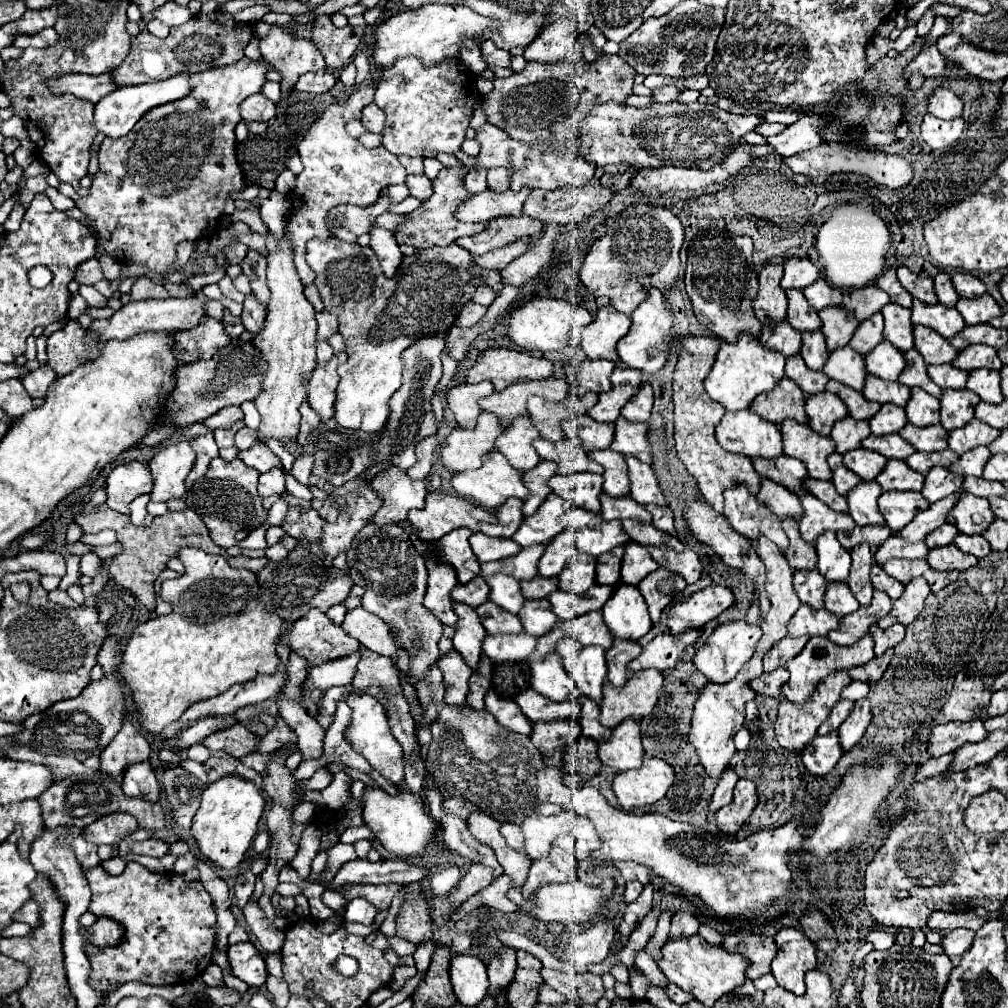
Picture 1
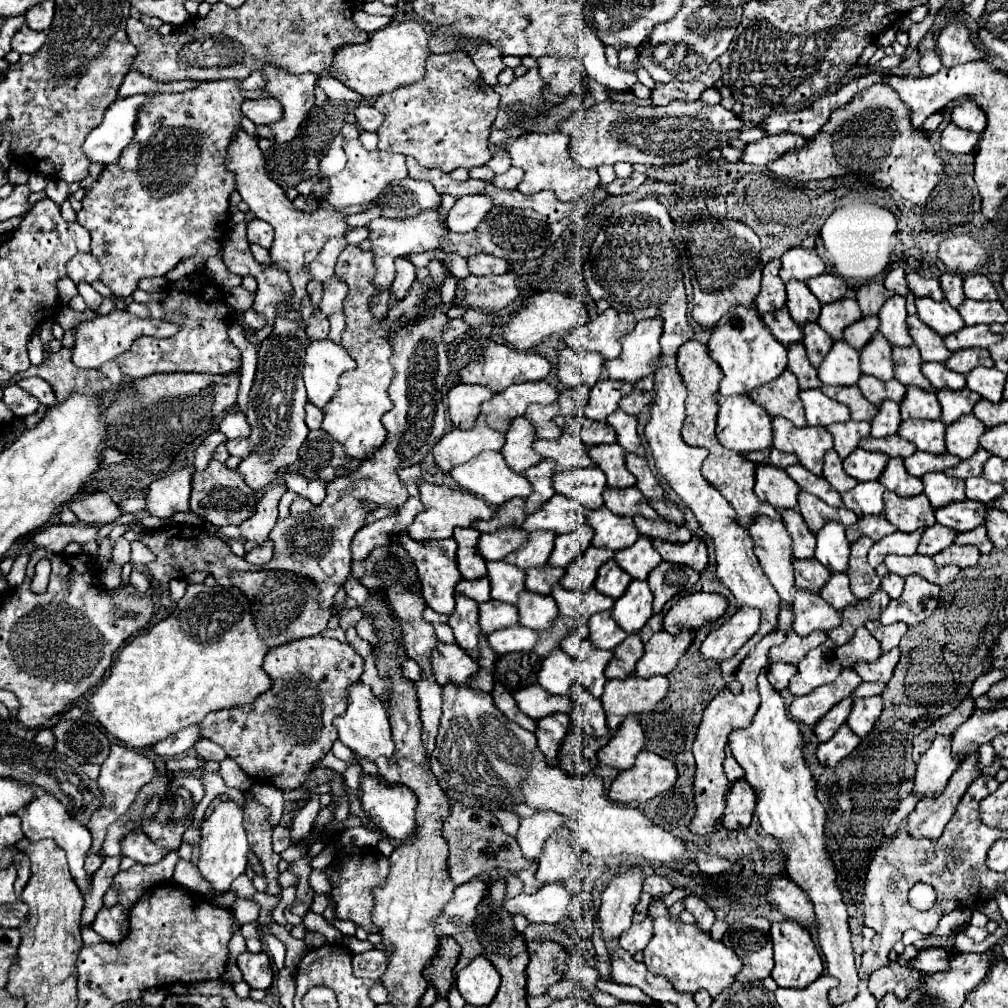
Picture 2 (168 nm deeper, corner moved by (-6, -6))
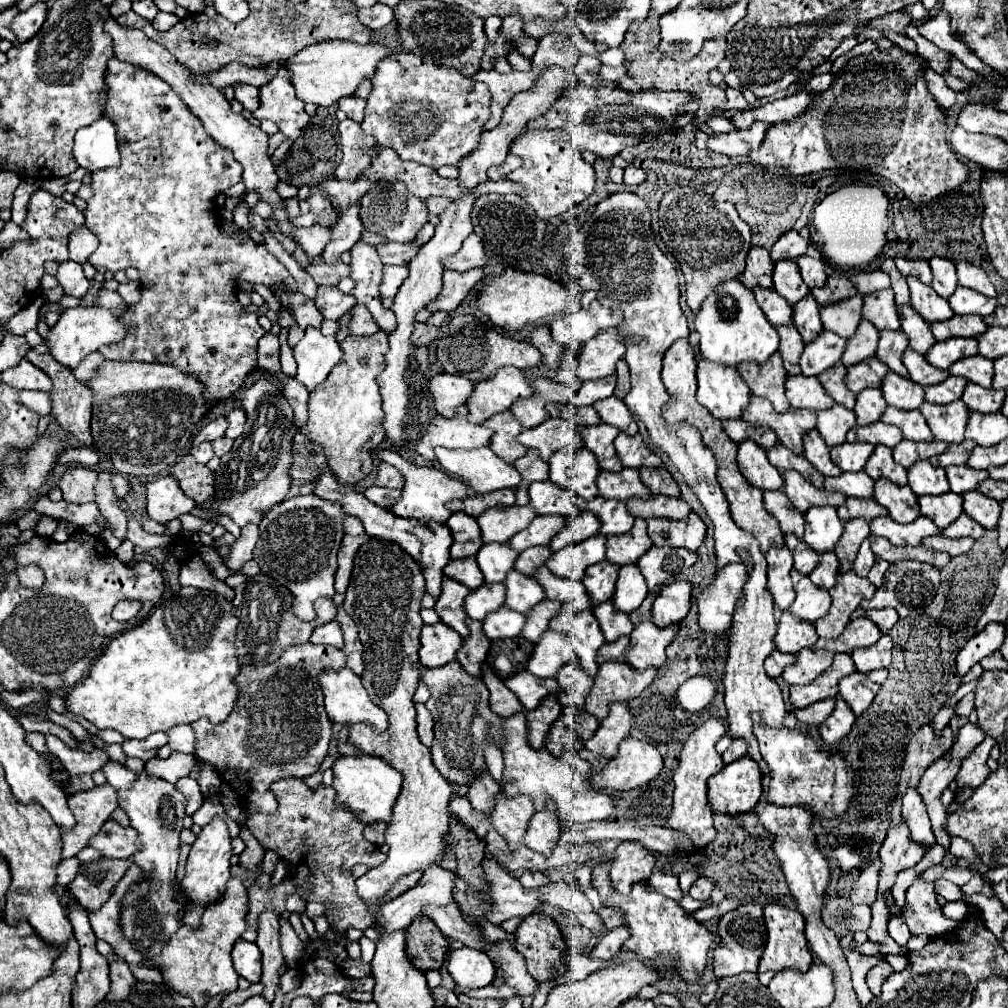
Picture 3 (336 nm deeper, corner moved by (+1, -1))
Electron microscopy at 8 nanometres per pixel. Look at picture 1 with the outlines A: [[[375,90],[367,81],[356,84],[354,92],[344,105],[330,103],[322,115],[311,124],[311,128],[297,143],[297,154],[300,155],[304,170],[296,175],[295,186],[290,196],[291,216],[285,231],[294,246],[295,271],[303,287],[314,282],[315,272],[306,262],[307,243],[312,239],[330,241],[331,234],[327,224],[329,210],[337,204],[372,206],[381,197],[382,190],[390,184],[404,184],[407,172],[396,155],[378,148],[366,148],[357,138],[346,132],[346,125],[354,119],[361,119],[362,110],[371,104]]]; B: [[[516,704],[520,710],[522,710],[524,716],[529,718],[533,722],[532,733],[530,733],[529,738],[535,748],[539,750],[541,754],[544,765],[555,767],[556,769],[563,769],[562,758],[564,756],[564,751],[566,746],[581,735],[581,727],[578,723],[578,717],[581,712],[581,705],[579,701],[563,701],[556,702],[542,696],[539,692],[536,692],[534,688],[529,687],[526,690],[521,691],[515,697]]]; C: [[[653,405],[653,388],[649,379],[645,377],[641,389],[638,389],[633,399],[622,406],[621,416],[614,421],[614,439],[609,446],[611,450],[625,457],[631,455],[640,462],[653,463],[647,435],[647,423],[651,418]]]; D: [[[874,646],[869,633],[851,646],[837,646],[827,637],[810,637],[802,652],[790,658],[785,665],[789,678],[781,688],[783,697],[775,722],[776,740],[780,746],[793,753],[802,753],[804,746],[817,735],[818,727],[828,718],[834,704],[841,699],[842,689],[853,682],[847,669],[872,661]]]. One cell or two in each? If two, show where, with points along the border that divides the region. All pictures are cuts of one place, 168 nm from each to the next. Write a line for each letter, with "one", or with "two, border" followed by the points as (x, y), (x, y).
A: one
B: two, border (575, 719), (567, 718), (533, 722)
C: two, border (621, 414), (629, 421), (644, 421), (646, 423)
D: two, border (846, 670), (839, 669), (824, 677), (812, 695), (801, 704), (783, 697)

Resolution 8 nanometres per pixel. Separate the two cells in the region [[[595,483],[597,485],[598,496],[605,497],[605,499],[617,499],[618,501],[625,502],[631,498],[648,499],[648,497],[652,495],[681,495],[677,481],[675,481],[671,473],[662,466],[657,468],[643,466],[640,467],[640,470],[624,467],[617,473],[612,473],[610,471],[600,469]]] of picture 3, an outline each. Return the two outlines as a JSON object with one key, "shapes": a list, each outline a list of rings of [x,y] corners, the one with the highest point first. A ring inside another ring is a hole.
{"shapes":[[[[640,467],[641,480],[648,485],[652,495],[680,496],[681,491],[677,481],[665,467]]],[[[624,467],[617,473],[599,470],[595,483],[598,496],[627,502],[631,498],[648,499],[652,496],[648,485],[641,480],[640,470]]]]}

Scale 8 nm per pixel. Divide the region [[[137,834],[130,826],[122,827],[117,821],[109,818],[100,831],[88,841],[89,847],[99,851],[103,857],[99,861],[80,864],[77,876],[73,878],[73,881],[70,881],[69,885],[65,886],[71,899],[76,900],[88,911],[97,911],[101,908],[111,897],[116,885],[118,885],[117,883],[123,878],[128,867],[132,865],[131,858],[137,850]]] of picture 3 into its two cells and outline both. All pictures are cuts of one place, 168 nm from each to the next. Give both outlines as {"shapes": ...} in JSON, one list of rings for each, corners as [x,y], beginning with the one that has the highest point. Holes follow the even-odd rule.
{"shapes":[[[[109,818],[100,831],[89,839],[88,845],[108,859],[131,859],[137,850],[137,834],[130,826],[122,827]]],[[[108,859],[82,863],[77,876],[65,886],[71,899],[76,900],[85,910],[97,911],[109,900],[117,883],[123,878],[131,859]]]]}

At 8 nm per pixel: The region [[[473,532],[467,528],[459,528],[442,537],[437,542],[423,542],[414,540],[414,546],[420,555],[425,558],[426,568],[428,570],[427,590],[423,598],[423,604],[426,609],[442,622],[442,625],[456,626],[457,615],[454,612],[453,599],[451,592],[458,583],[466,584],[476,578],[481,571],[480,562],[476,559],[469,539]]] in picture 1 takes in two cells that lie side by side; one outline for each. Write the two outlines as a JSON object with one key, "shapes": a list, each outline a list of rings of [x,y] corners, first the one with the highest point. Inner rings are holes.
{"shapes":[[[[459,528],[442,537],[437,542],[414,540],[414,546],[420,555],[431,551],[436,552],[439,561],[452,565],[457,573],[459,583],[466,584],[476,578],[481,571],[480,562],[476,559],[469,539],[473,532],[467,528]]],[[[429,551],[423,557],[428,570],[427,590],[423,604],[442,622],[442,625],[455,627],[457,615],[454,612],[451,592],[459,583],[457,573],[452,565],[439,561],[436,552]]]]}

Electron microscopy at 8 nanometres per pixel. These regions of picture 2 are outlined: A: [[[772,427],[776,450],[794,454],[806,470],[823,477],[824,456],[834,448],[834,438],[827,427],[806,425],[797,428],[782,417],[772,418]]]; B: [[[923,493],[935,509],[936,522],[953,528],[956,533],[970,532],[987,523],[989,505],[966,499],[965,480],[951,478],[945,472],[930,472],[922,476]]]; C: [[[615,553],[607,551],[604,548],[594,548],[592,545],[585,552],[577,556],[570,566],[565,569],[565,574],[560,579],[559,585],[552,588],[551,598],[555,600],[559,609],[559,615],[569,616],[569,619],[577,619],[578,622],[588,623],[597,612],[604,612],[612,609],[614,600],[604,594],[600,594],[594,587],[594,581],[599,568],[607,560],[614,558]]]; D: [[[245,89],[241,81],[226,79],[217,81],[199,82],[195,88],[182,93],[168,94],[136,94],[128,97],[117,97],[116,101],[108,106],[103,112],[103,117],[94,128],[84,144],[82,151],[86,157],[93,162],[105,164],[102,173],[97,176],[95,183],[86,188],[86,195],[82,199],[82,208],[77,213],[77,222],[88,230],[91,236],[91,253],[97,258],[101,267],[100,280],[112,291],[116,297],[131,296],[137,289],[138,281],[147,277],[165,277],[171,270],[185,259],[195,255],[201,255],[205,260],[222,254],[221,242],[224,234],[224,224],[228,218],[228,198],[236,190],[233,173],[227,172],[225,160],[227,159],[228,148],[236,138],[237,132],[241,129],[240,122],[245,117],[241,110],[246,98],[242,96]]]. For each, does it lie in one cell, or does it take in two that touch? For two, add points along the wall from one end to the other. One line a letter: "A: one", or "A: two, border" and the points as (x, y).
A: one
B: two, border (965, 499), (957, 500), (935, 509)
C: two, border (558, 585), (566, 589), (579, 591), (586, 591), (592, 588)
D: two, border (149, 95), (150, 101), (139, 110), (130, 143), (117, 160), (105, 165)

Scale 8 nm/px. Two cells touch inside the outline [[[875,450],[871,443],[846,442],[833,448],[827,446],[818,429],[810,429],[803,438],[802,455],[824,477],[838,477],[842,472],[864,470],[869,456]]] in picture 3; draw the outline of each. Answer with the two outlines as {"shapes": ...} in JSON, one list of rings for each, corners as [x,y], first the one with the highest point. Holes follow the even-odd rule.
{"shapes":[[[[810,429],[803,438],[802,455],[821,472],[824,477],[838,477],[842,473],[841,469],[833,463],[830,456],[830,447],[821,438],[818,429]]],[[[846,442],[830,448],[830,456],[842,472],[857,472],[864,470],[874,450],[875,446],[871,443]]]]}

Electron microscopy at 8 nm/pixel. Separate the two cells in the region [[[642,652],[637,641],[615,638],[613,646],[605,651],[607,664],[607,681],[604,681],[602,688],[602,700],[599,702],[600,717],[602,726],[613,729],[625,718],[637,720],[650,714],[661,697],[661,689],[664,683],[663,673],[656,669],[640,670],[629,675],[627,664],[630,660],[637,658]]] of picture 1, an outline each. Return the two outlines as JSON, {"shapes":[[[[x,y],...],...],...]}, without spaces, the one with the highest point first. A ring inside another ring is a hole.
{"shapes":[[[[615,638],[613,646],[605,651],[607,664],[607,681],[613,686],[624,686],[630,677],[627,671],[627,664],[630,660],[637,658],[642,652],[637,641]]],[[[656,669],[640,670],[628,677],[624,686],[613,686],[609,681],[604,681],[602,688],[602,700],[599,702],[602,726],[613,729],[625,718],[637,720],[650,714],[661,697],[661,689],[664,683],[663,673]]]]}

